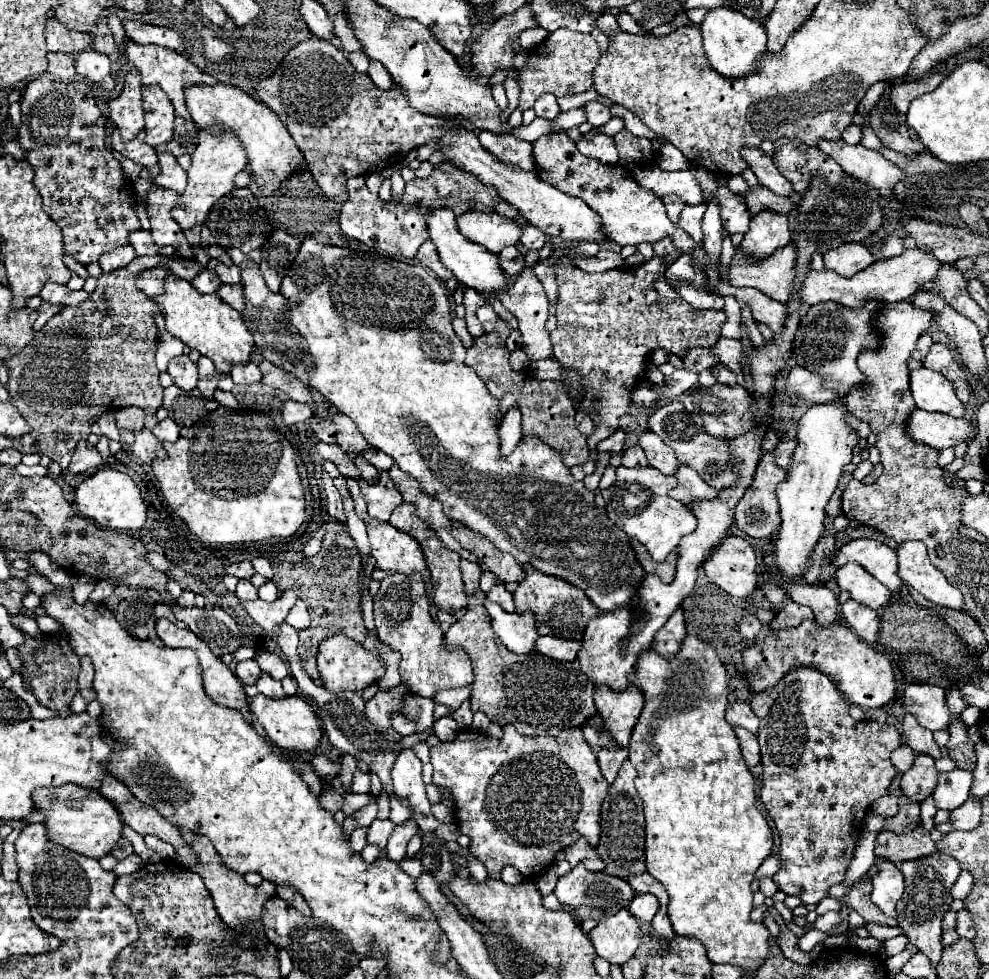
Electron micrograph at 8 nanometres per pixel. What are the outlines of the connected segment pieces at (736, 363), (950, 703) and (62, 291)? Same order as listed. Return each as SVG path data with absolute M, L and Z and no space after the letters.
M720 337L710 351L712 351L712 355L718 359L720 365L738 371L738 379L740 379L742 385L746 383L746 377L744 377L744 373L740 371L740 361L742 361L742 343L740 343L740 341Z
M952 689L946 691L946 704L952 714L960 716L962 711L968 706L966 701L960 697L959 690Z
M46 283L40 297L48 303L64 303L64 305L78 305L88 299L86 291L72 291L66 285L58 283Z

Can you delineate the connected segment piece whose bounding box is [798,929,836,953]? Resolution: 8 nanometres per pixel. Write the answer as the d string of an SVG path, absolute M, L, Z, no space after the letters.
M808 929L808 933L800 937L798 947L800 947L802 951L810 953L816 945L822 945L824 939L826 939L826 937L832 937L832 935L836 935L836 933L824 933L824 931L818 931L818 929Z

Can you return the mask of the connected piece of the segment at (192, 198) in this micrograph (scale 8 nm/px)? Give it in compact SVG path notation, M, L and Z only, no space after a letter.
M200 131L198 143L192 157L192 165L188 169L188 185L186 191L180 195L178 205L172 209L174 221L184 229L192 229L196 225L202 225L208 217L210 207L224 197L228 191L234 189L234 177L246 167L246 155L240 139L232 135L232 131L224 133L212 133L212 131Z

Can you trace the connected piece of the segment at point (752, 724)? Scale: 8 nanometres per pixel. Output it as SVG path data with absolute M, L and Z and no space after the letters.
M746 701L744 703L732 703L726 709L726 721L732 727L744 727L750 733L758 731L758 719L756 719L754 711L750 709L750 703L746 703Z

